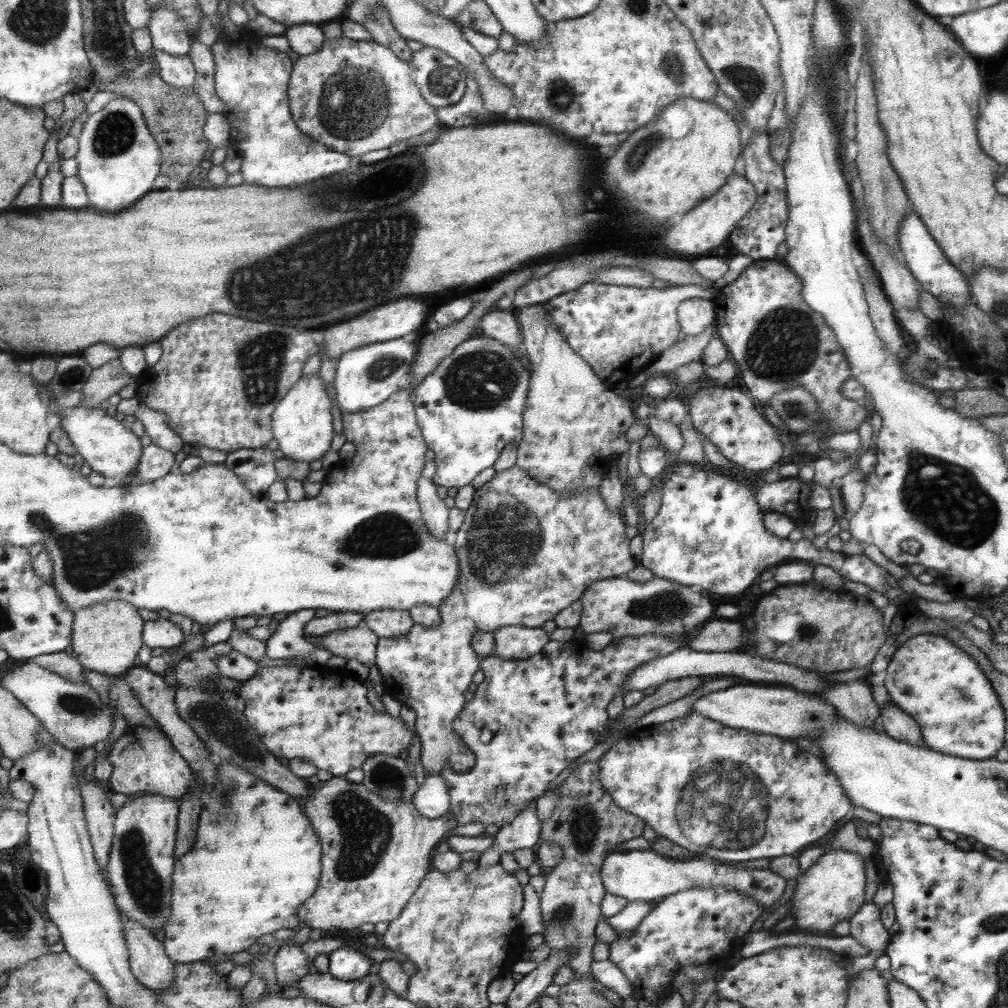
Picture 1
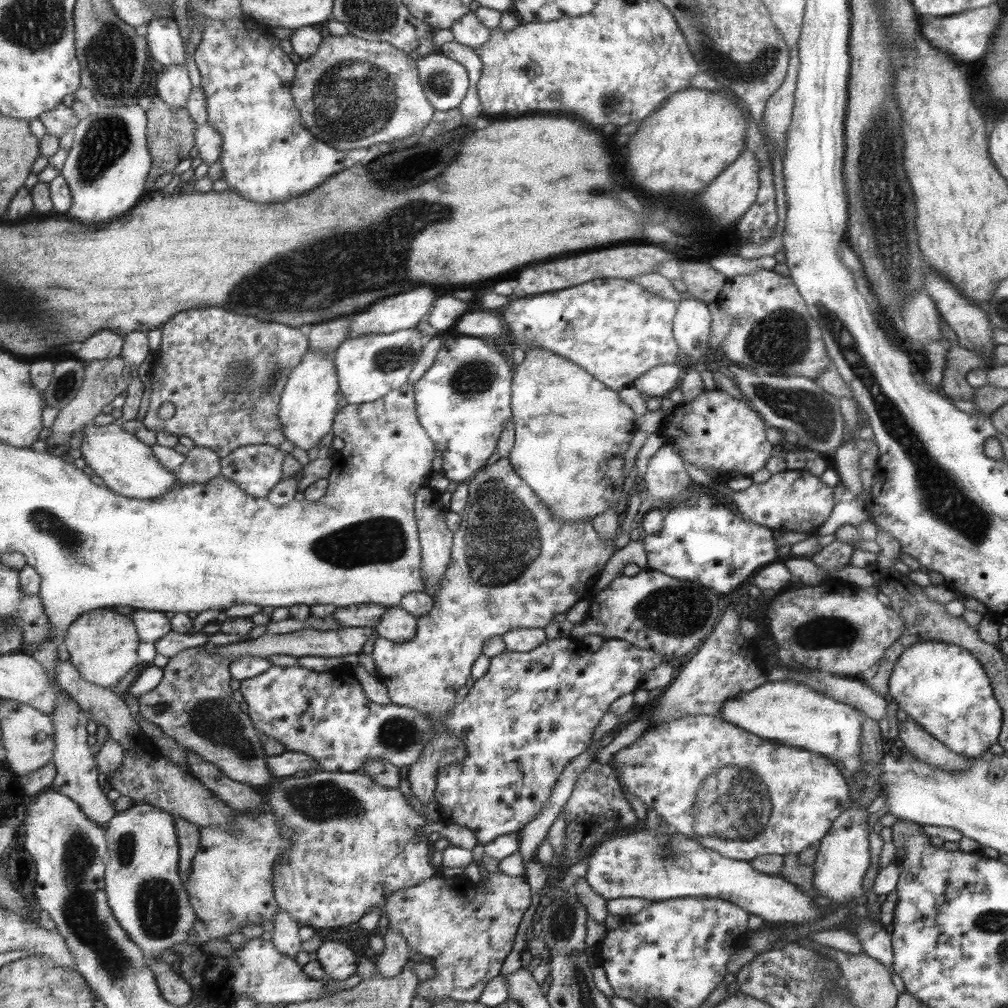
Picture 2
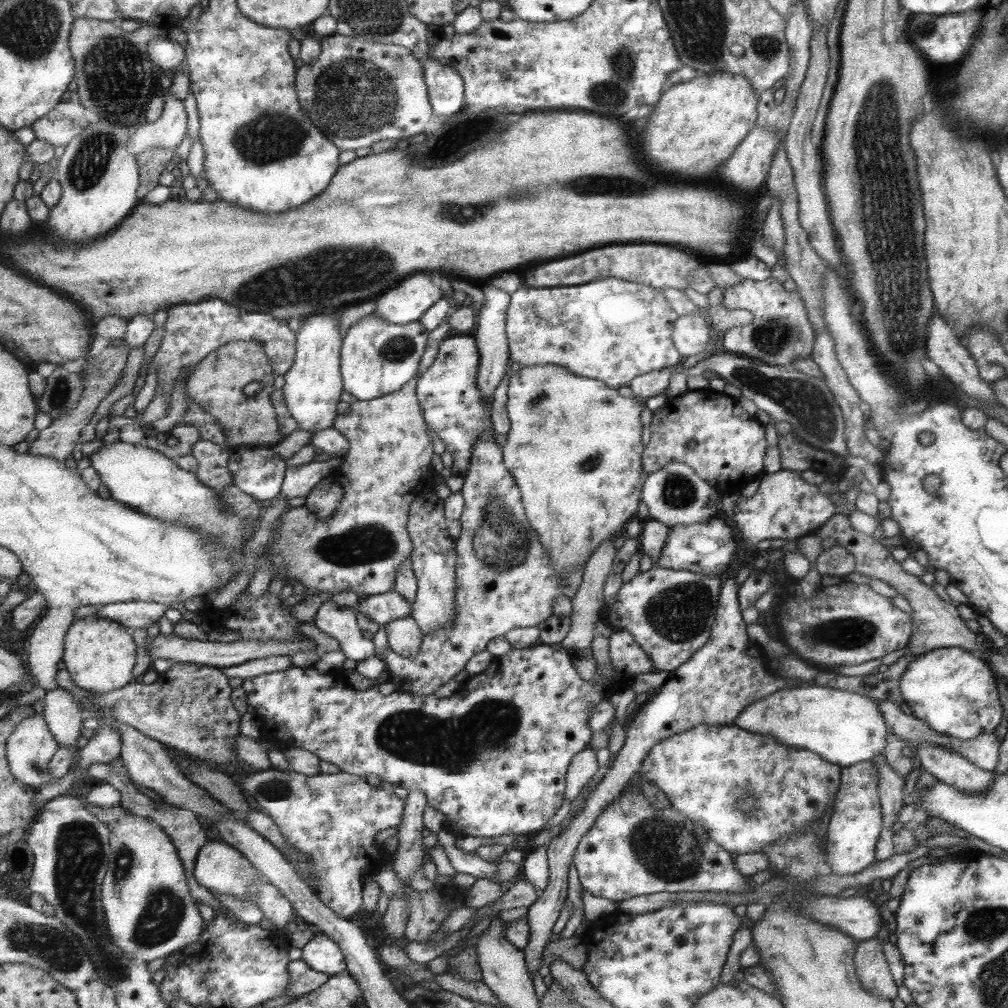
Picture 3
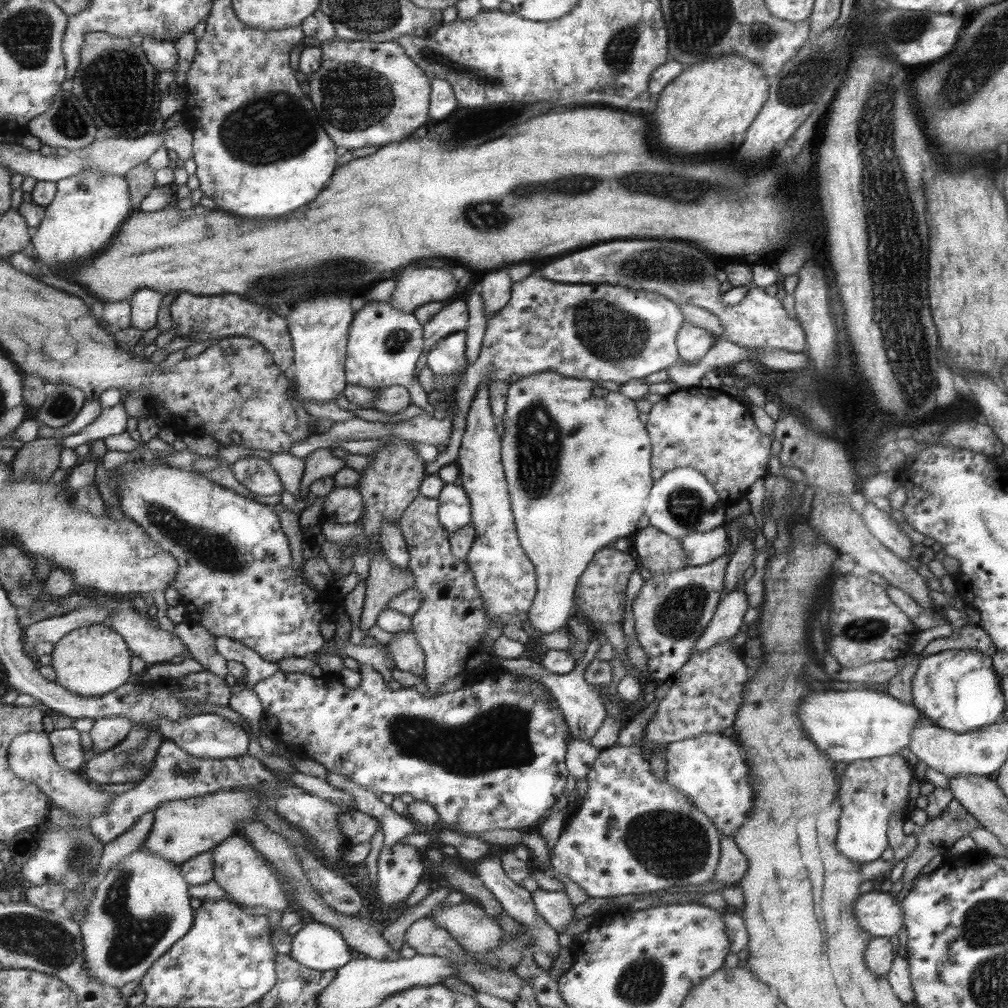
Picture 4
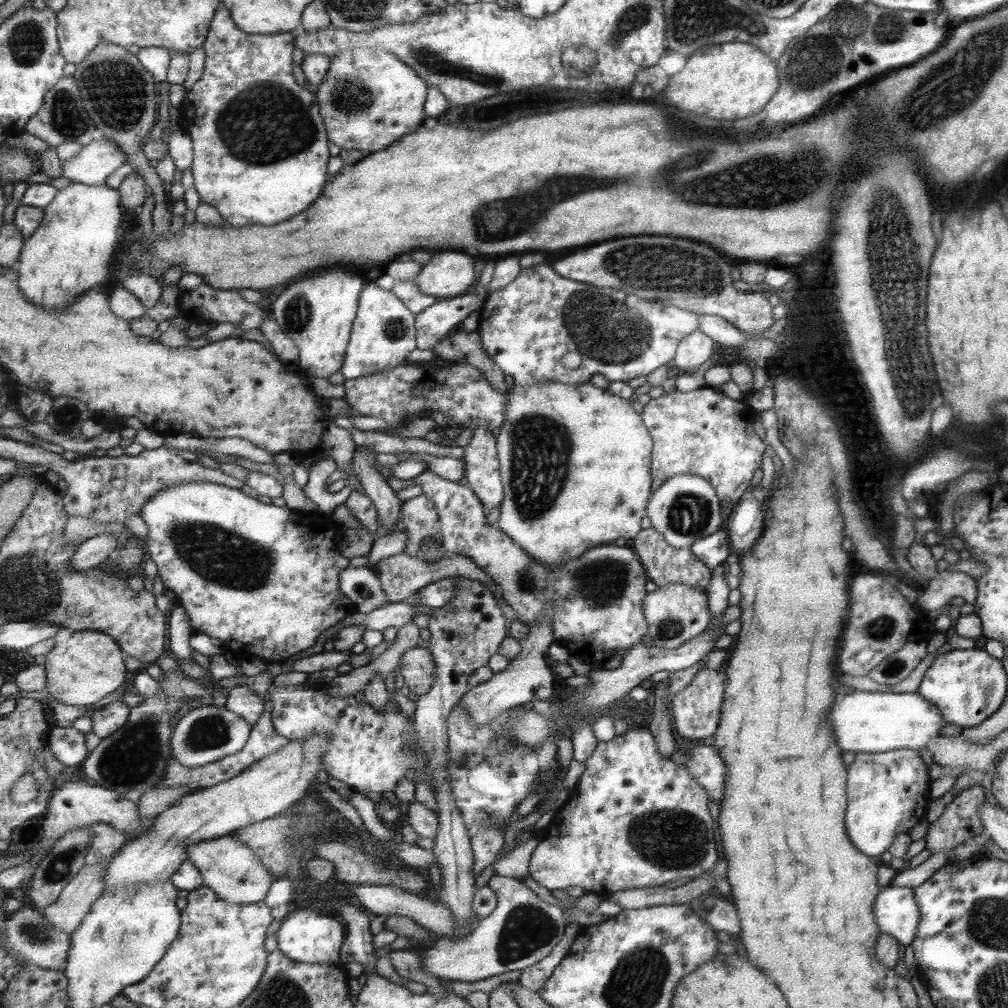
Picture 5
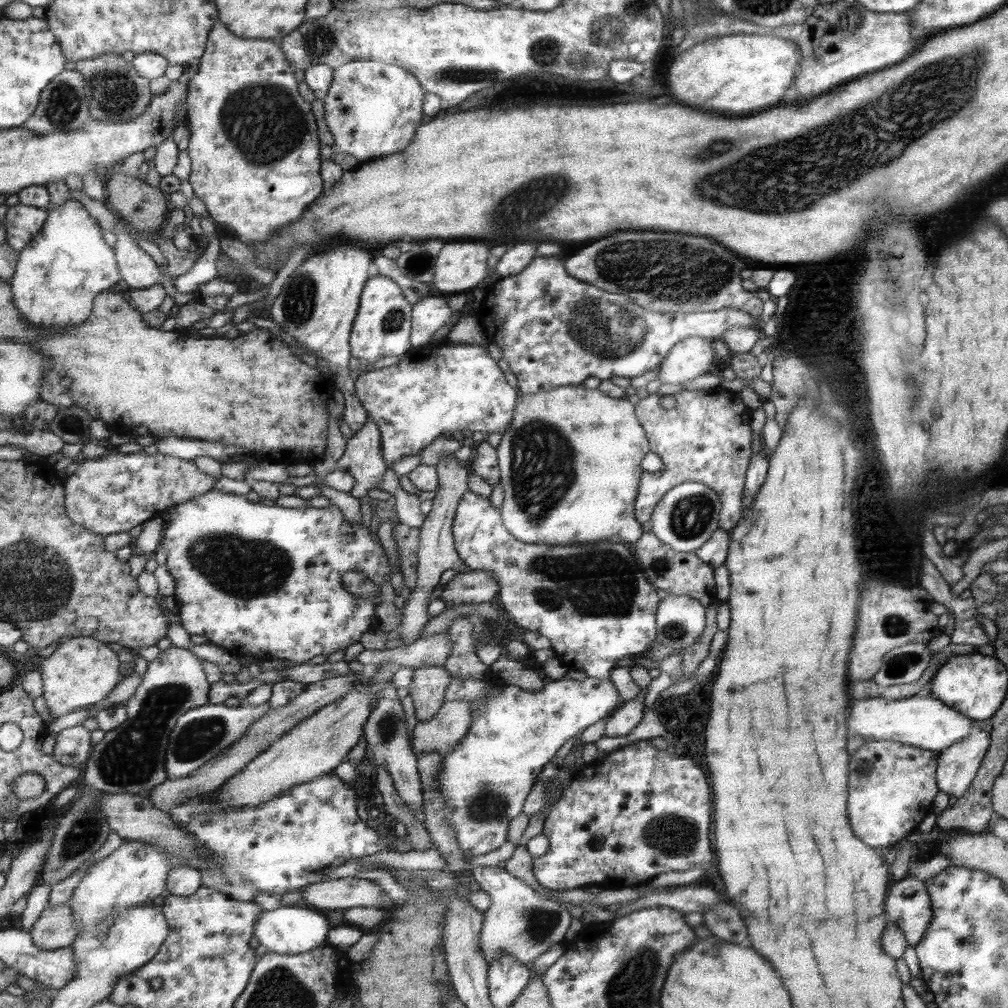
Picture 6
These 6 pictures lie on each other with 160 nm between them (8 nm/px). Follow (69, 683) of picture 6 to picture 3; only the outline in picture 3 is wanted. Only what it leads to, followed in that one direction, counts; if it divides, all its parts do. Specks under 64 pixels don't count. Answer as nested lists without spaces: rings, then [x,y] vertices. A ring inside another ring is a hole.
[[[100,616],[85,617],[75,620],[69,628],[66,638],[63,662],[71,679],[81,690],[95,695],[106,694],[126,687],[136,681],[133,668],[137,664],[132,631],[125,626]]]

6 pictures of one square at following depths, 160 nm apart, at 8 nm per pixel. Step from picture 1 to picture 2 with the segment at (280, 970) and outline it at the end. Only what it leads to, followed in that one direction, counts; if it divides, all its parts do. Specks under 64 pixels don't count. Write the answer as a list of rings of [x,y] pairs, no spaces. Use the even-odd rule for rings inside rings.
[[[279,910],[275,916],[274,927],[272,928],[271,940],[275,946],[286,955],[293,958],[301,950],[301,938],[299,938],[299,928],[301,924],[293,919],[293,916],[285,910]]]

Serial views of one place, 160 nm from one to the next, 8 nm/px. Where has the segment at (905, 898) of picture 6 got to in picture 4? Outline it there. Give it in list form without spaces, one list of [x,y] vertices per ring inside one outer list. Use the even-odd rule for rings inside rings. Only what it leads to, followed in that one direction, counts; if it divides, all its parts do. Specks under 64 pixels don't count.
[[[868,891],[859,898],[859,906],[855,906],[859,914],[854,915],[859,920],[859,926],[871,936],[889,939],[904,927],[905,918],[901,906],[901,902],[895,901],[895,896],[887,891]]]

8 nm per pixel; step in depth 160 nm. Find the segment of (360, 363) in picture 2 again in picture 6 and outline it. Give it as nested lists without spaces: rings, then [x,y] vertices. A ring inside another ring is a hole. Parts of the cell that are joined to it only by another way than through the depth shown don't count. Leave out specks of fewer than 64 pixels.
[[[375,274],[371,275],[362,290],[362,300],[359,302],[358,316],[355,317],[353,328],[351,329],[351,356],[358,358],[359,363],[372,363],[382,356],[401,356],[409,351],[409,314],[411,306],[407,304],[402,290],[398,284],[389,277]]]

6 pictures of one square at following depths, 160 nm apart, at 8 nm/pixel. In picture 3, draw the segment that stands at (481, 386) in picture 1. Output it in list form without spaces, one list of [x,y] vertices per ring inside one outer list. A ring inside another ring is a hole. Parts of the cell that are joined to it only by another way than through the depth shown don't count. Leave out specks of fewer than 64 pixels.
[[[453,335],[443,338],[431,366],[415,380],[417,399],[422,407],[425,423],[435,436],[443,441],[452,456],[453,475],[462,476],[470,464],[471,447],[481,432],[493,432],[490,424],[490,402],[484,402],[477,385],[478,350],[473,344],[473,335]],[[471,370],[471,378],[467,372]]]

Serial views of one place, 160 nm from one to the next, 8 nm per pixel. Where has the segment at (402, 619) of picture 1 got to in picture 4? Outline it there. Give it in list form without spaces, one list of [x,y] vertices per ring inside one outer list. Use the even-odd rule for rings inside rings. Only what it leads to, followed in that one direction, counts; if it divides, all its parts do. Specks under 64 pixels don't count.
[[[413,630],[395,633],[387,645],[391,652],[395,669],[411,673],[415,676],[424,674],[425,655],[414,638]]]

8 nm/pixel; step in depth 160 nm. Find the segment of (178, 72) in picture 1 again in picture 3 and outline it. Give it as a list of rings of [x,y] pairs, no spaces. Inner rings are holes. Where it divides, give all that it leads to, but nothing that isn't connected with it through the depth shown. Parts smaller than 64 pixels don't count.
[[[164,96],[163,113],[153,122],[138,125],[128,142],[129,153],[139,156],[152,149],[175,150],[187,134],[185,104],[175,97]]]

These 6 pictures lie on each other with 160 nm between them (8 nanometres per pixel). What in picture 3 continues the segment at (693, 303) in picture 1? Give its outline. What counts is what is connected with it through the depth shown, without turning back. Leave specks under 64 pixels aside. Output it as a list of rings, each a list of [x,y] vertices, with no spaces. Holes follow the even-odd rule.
[[[698,314],[679,316],[674,325],[673,343],[682,358],[705,350],[709,342],[709,326]]]

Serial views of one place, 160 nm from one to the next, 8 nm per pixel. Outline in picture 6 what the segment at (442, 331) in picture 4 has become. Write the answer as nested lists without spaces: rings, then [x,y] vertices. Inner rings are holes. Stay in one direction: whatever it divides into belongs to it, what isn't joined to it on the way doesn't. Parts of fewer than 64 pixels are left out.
[[[427,296],[414,304],[411,310],[411,346],[413,350],[425,347],[431,342],[433,334],[449,318],[450,308],[441,299]]]

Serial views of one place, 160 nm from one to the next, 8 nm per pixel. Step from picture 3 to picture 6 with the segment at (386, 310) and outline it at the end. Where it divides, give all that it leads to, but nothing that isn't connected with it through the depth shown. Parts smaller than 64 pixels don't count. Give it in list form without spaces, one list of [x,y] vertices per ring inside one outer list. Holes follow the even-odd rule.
[[[479,241],[445,244],[437,255],[431,285],[443,294],[463,294],[463,291],[468,291],[475,284],[481,284],[481,278],[487,274],[487,266],[485,266],[487,254],[489,254],[489,248]]]

